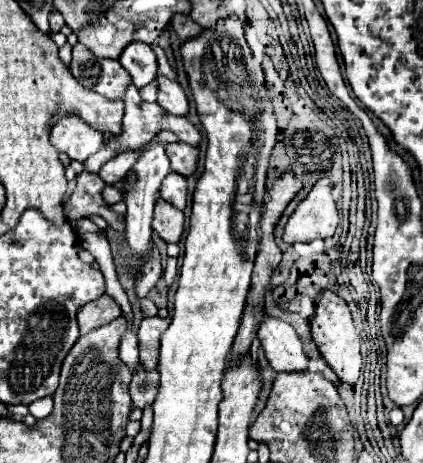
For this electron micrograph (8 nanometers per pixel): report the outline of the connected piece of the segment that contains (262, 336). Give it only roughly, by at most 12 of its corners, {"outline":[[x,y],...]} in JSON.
{"outline":[[274,317],[258,339],[274,371],[308,369],[296,331]]}

